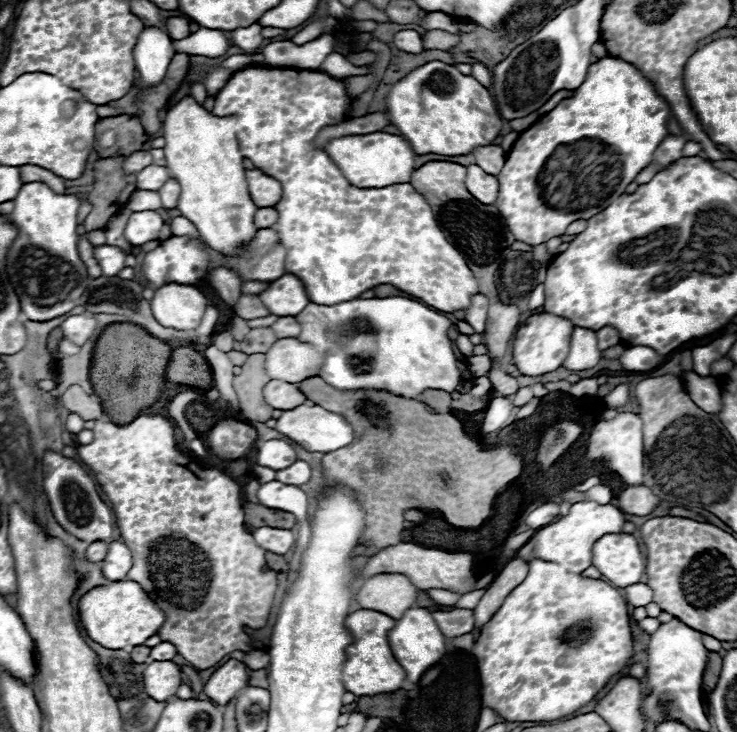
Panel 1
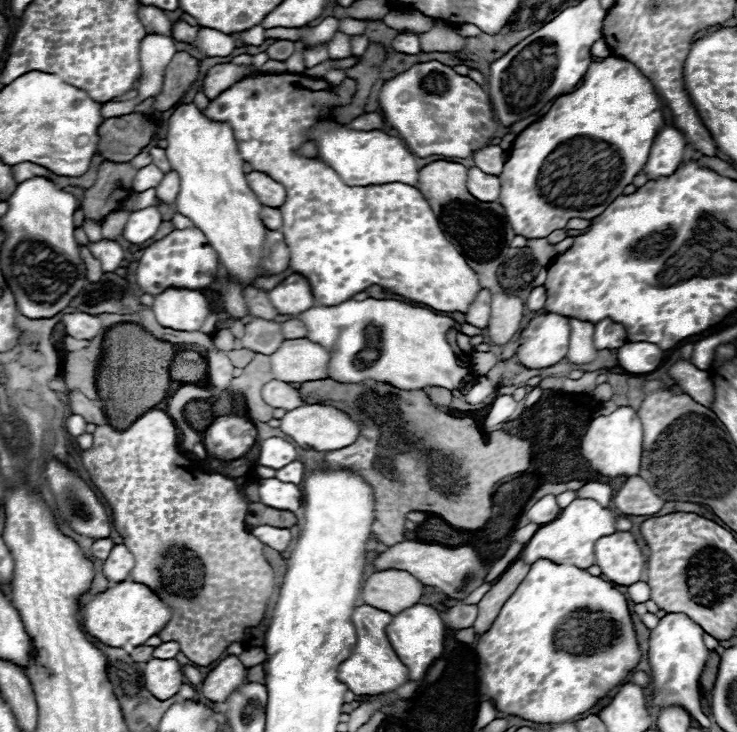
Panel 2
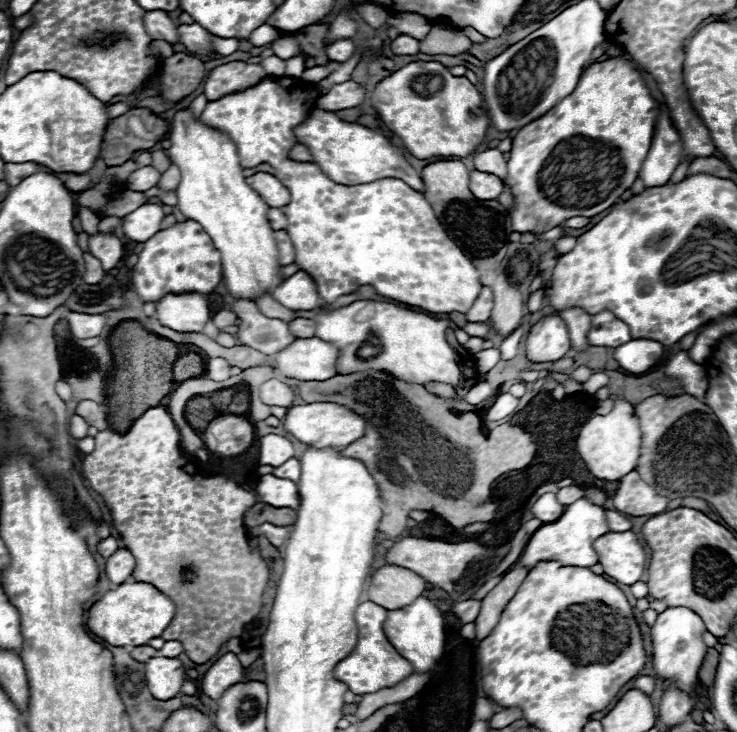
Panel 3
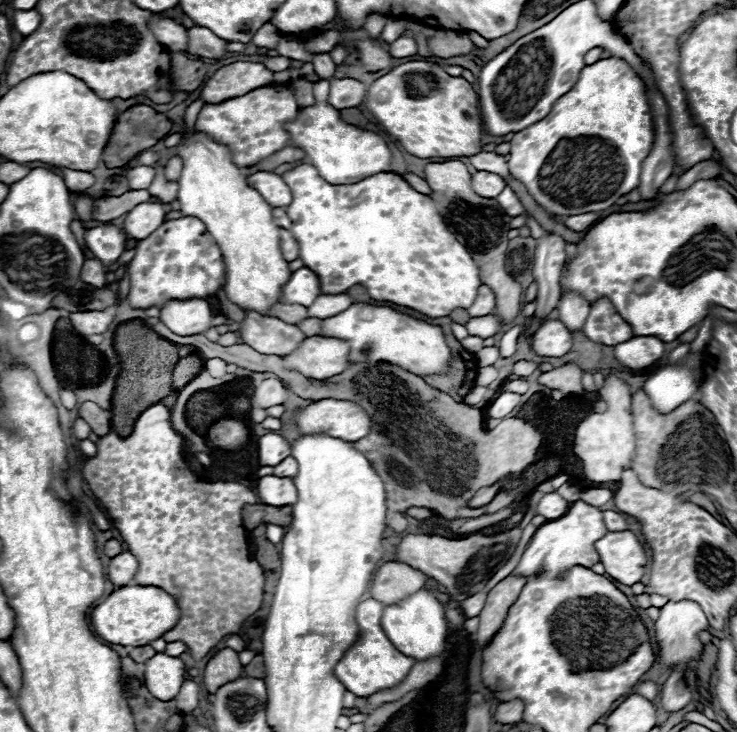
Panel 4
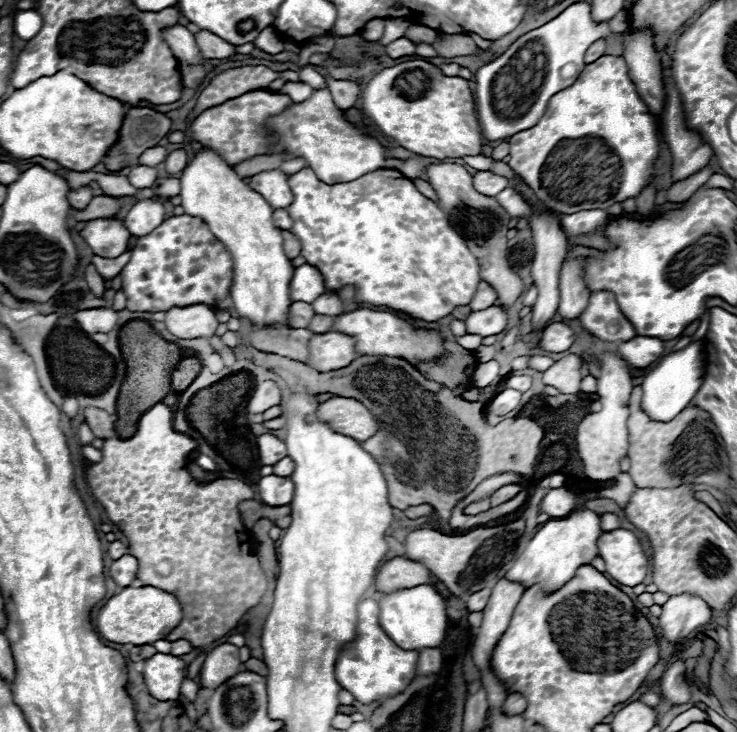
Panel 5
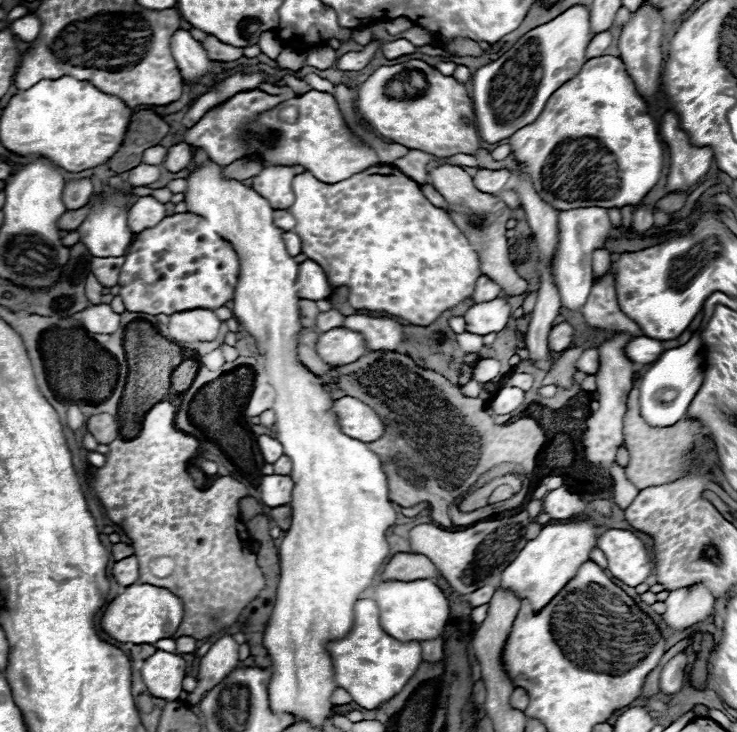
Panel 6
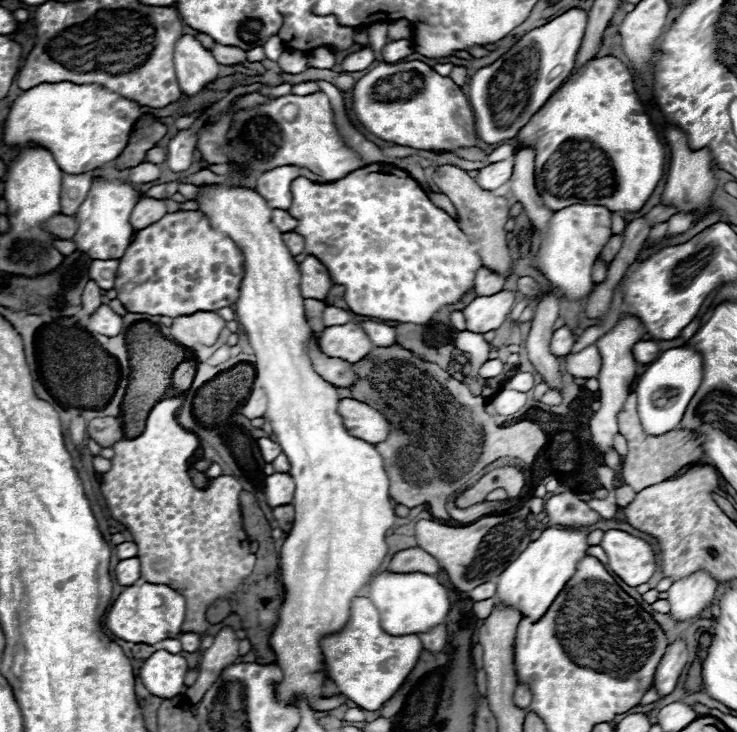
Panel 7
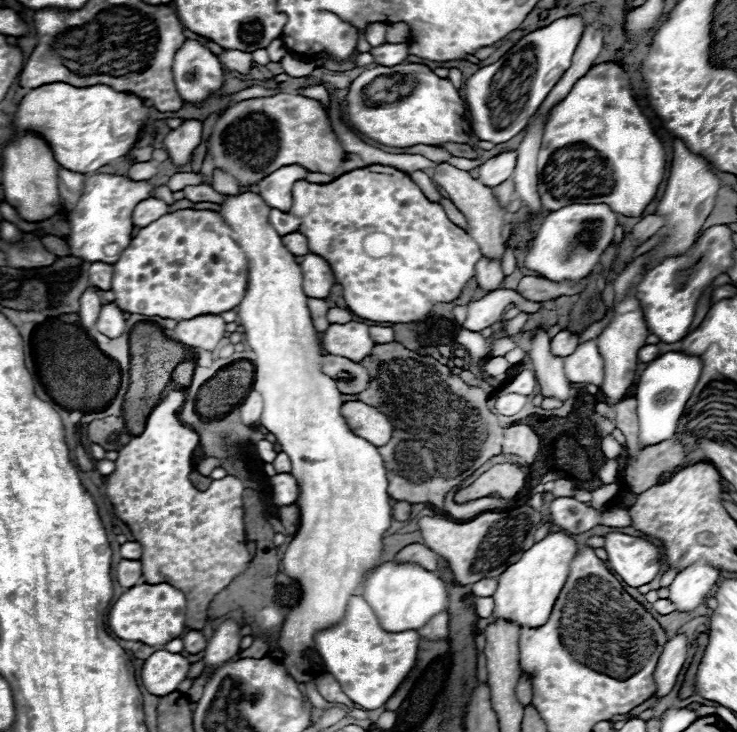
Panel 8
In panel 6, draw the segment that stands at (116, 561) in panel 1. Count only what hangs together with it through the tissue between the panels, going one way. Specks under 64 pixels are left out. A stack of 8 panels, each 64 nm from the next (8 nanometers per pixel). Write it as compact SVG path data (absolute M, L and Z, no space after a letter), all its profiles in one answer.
M128 556L124 560L118 560L112 568L112 576L120 586L130 586L138 580L138 560L136 556Z

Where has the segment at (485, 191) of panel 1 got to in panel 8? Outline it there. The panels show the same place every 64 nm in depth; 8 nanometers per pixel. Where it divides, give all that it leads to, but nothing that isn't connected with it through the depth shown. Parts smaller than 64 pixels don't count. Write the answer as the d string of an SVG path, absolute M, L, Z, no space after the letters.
M510 150L510 152L502 152L494 158L490 158L488 162L484 162L478 170L480 170L480 176L478 180L482 180L482 184L494 188L498 184L502 184L506 178L512 176L514 168L516 168L516 158L518 158L518 152L516 150Z

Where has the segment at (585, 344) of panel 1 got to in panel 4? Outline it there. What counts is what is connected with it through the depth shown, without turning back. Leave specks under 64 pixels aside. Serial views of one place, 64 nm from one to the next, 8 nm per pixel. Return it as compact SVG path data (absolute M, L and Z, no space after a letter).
M564 292L558 304L558 312L560 312L560 322L564 322L574 332L582 330L582 324L590 312L590 304L578 292Z

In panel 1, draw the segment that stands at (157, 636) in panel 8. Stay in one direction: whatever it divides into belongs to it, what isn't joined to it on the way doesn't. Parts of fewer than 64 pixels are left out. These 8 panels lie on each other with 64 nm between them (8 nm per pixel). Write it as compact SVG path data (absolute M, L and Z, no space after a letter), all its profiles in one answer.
M120 580L108 586L98 586L80 598L80 622L88 636L102 644L104 648L120 650L126 646L140 646L150 636L154 636L166 620L166 614L158 608L158 604L144 592L138 582Z

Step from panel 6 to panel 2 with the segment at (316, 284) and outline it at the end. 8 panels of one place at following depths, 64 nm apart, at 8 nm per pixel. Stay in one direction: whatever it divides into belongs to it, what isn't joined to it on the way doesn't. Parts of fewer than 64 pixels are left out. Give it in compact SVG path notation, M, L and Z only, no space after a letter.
M302 274L288 276L276 288L272 288L268 292L268 296L270 296L270 302L274 304L274 308L278 308L278 312L282 312L282 314L300 314L300 312L316 306L312 288Z

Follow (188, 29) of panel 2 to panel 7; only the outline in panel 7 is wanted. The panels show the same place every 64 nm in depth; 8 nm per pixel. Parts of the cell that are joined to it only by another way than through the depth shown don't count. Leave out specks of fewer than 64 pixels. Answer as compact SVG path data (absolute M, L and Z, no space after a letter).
M214 44L212 56L214 56L220 64L224 64L224 66L236 66L236 64L246 62L246 52L240 50L240 48L234 48L234 46Z

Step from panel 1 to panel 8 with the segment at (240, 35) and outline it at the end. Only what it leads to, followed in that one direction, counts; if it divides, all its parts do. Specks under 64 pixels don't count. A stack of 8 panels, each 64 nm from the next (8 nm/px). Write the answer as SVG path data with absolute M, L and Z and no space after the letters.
M278 38L278 40L274 40L268 48L268 56L270 56L270 60L272 62L280 62L284 56L286 56L286 52L288 52L288 48L286 48L286 44Z

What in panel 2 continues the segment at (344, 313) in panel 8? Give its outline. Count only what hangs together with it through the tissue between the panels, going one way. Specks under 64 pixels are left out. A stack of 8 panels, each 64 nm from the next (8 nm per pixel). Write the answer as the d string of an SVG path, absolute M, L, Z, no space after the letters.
M298 318L282 322L282 332L286 332L286 338L290 338L290 340L292 338L306 338L306 334L308 334L304 322L298 320Z

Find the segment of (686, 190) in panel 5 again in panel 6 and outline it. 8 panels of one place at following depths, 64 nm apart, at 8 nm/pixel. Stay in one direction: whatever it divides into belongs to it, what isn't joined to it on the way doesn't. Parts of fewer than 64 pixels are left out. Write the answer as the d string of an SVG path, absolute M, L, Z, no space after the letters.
M668 194L656 202L656 208L666 212L666 214L674 214L676 210L680 210L684 206L684 202L686 202L684 194Z

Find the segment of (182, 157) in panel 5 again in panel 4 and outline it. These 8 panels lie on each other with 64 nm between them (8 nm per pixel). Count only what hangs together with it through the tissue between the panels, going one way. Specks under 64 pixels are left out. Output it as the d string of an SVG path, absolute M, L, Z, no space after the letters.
M172 156L168 162L166 162L166 168L164 168L164 176L168 180L178 180L180 178L180 172L182 172L182 158L180 156Z

